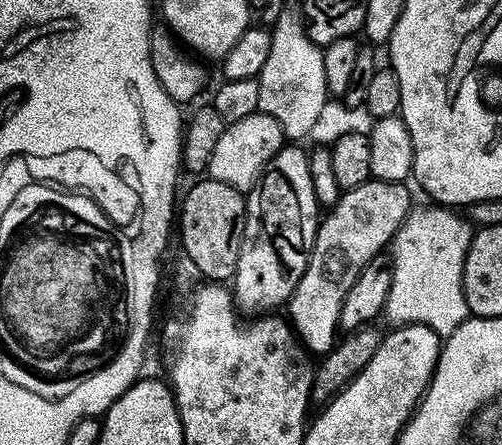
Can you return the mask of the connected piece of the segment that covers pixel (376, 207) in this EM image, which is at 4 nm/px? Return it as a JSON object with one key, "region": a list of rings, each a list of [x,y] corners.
{"region":[[[370,177],[363,185],[342,191],[337,203],[328,208],[318,222],[309,264],[287,304],[288,322],[305,350],[314,356],[323,357],[338,342],[343,297],[347,297],[363,268],[397,238],[397,230],[415,203],[407,188],[405,183]]]}

